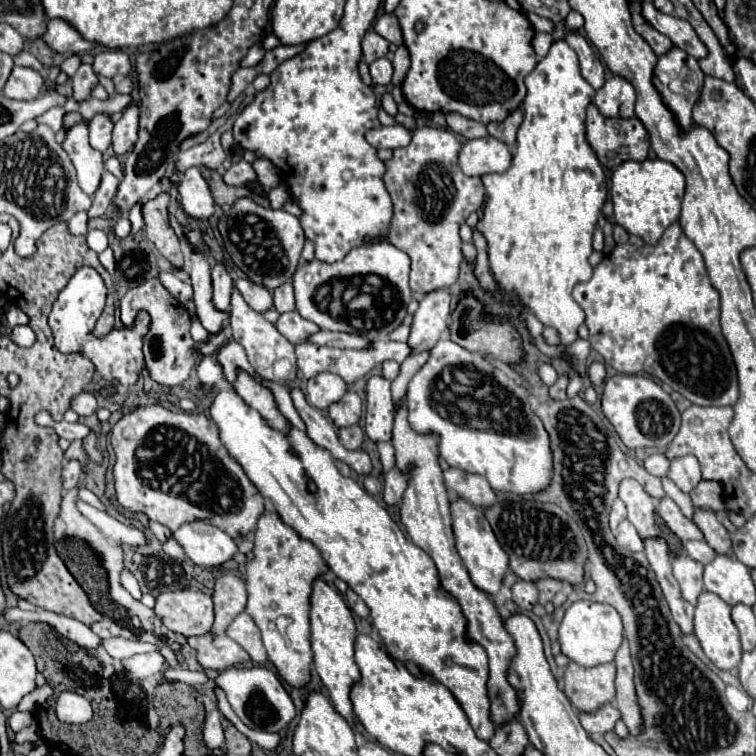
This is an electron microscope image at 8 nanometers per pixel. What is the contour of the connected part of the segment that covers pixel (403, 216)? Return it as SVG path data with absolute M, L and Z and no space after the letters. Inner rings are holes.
M423 125L413 131L411 143L395 149L391 161L385 163L387 173L383 179L393 199L389 243L411 257L411 289L415 293L425 295L457 281L463 261L459 227L485 201L483 181L461 173L457 165L459 151L461 143L453 131Z

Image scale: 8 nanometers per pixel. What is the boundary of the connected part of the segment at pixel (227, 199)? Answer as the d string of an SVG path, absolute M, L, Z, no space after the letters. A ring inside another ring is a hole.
M203 169L203 177L205 181L209 183L211 187L211 193L213 193L213 199L219 207L223 205L233 205L237 199L241 197L247 197L251 191L247 187L229 187L225 185L223 177L217 173L217 171L211 171L211 169Z

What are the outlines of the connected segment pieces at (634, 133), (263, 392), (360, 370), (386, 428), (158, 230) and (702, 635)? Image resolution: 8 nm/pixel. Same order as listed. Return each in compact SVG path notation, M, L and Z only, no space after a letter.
M593 103L587 107L587 141L597 153L597 159L601 161L601 165L605 165L611 171L625 161L643 161L647 159L647 153L649 153L649 135L637 117L607 119L599 113L599 109Z
M237 369L235 391L239 391L239 397L243 399L243 403L247 403L251 409L259 411L259 415L263 415L263 419L267 419L267 423L271 423L271 427L275 427L277 431L287 431L287 423L291 423L291 421L279 411L273 391L269 387L259 383L247 371Z
M371 341L371 347L365 347L363 351L355 351L355 349L335 349L335 347L321 347L321 345L313 345L313 343L297 343L295 345L295 353L297 353L297 367L299 371L305 375L305 379L315 377L321 371L331 371L337 373L339 377L345 379L345 383L355 383L357 379L365 377L373 367L393 359L397 363L403 363L403 359L407 359L411 355L411 345L409 343L399 343L399 341Z
M371 377L367 381L365 433L373 441L391 441L395 407L393 407L389 385L391 383L383 377Z
M159 193L153 201L143 203L145 235L175 269L181 269L185 259L183 259L179 237L173 233L167 221L167 205L169 205L167 193Z
M709 591L699 595L695 607L695 637L715 667L729 671L739 665L739 631L731 619L731 607L719 595Z

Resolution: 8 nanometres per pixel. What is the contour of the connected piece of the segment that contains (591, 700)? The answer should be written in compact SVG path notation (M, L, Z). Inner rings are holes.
M569 663L563 677L563 693L579 711L597 711L605 703L615 701L615 665L605 663L597 667L581 667Z

